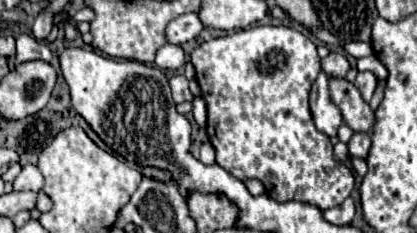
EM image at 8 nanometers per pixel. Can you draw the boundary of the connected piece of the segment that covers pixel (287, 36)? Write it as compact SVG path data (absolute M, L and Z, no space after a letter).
M254 26L202 42L190 56L202 98L208 106L206 130L216 148L216 164L238 180L258 178L266 186L266 194L276 202L300 200L328 210L340 206L350 196L354 174L334 158L334 146L328 136L316 130L308 106L310 88L322 70L316 44L308 36L290 26Z

